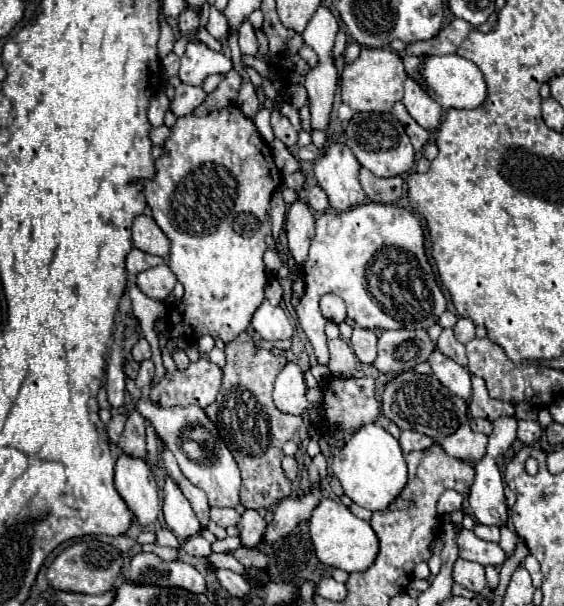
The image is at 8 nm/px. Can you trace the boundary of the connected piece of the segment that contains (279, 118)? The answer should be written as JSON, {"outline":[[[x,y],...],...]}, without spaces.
{"outline":[[[274,110],[272,116],[270,116],[270,120],[272,120],[274,136],[276,136],[278,140],[282,140],[288,148],[290,148],[290,146],[296,146],[296,142],[298,142],[298,130],[296,130],[294,126],[290,126],[288,118],[284,118],[280,112]]]}

